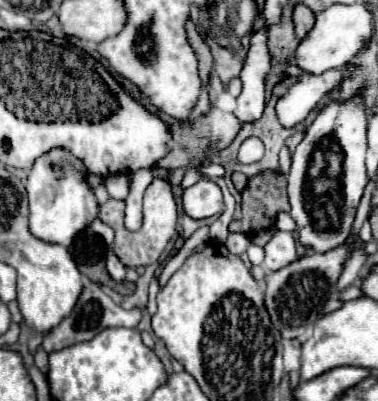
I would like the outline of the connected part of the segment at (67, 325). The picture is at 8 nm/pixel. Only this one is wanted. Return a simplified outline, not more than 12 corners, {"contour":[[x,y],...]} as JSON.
{"contour":[[89,283],[73,315],[45,335],[47,353],[93,339],[105,327],[137,327],[139,307],[115,305]]}

